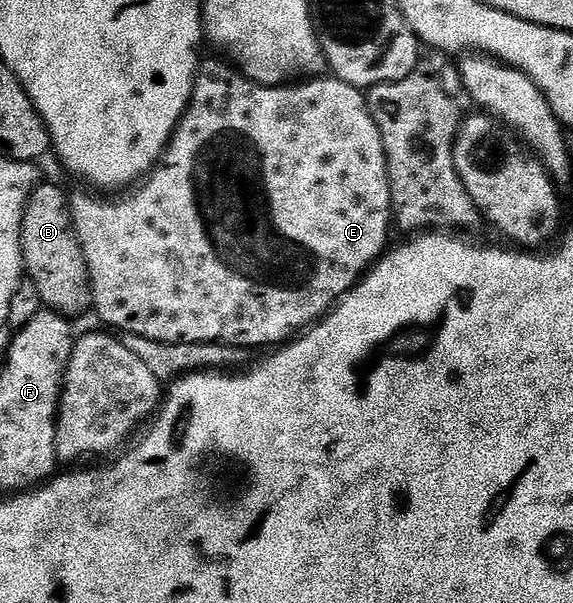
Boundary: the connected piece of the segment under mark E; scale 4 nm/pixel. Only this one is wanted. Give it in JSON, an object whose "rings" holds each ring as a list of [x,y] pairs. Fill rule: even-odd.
{"rings":[[[202,60],[198,64],[189,105],[173,138],[161,154],[161,160],[154,165],[147,180],[129,191],[134,193],[121,195],[126,197],[118,201],[104,201],[101,195],[88,197],[85,193],[72,194],[69,197],[69,214],[89,268],[89,282],[93,288],[92,308],[95,313],[97,309],[101,316],[105,324],[102,326],[113,331],[121,329],[122,334],[139,335],[143,339],[155,339],[155,343],[168,345],[207,343],[231,345],[238,350],[257,349],[260,345],[277,347],[298,336],[310,325],[317,324],[336,302],[357,286],[357,282],[386,252],[390,244],[389,225],[391,229],[393,215],[389,160],[379,135],[379,127],[375,127],[375,119],[371,119],[369,102],[362,90],[332,75],[309,79],[304,83],[260,85],[244,77],[224,60],[216,60]]]}

